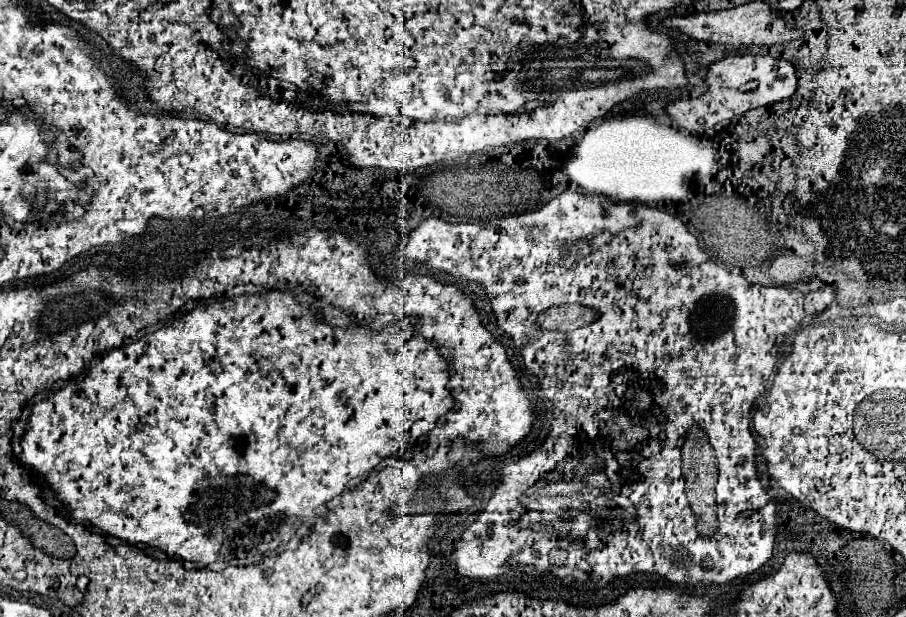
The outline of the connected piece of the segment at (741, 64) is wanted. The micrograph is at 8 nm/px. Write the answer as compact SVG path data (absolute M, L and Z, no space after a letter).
M727 56L707 66L707 92L697 98L673 100L665 106L665 112L677 128L697 132L715 126L727 118L743 114L757 106L767 106L789 98L797 88L795 68L785 60L775 60L771 56Z

